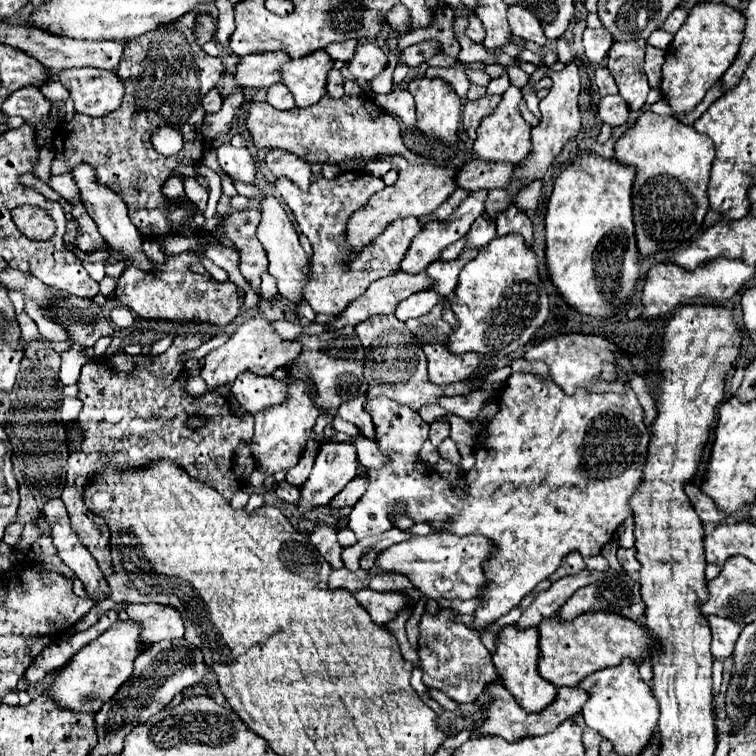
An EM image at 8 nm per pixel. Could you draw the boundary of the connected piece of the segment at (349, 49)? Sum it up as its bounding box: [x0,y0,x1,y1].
[325,40,357,62]

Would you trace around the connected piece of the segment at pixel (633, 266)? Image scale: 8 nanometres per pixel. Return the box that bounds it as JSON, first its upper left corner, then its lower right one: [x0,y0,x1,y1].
[545,152,639,318]

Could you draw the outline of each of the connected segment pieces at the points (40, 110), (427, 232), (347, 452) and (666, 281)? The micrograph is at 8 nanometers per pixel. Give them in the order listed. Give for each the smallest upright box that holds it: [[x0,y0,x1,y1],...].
[[1,86,53,146],[399,188,489,274],[297,442,359,512],[639,258,755,318]]

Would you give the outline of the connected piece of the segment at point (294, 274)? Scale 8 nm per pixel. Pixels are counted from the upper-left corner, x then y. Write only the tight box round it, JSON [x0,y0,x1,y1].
[235,182,309,304]

